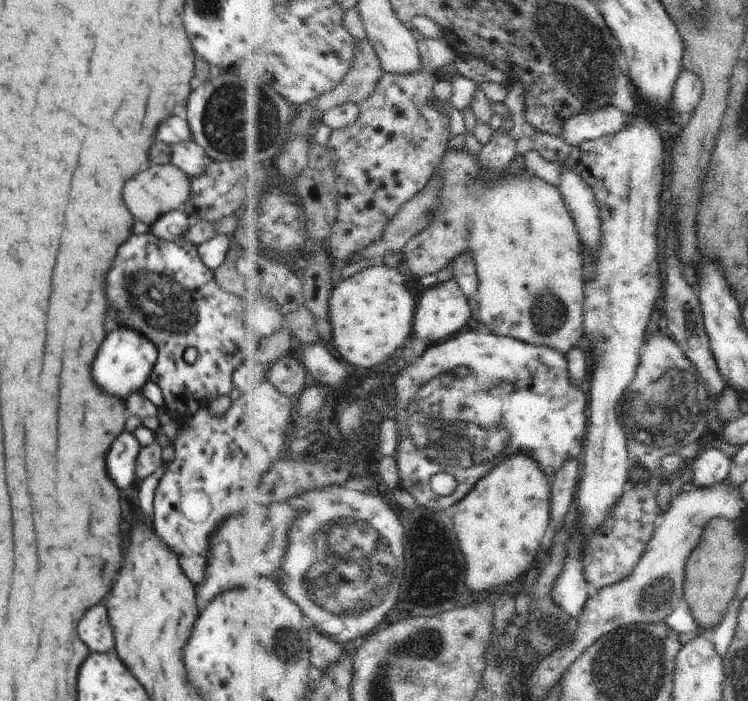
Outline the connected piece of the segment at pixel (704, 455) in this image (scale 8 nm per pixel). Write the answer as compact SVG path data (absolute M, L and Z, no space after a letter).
M716 448L702 450L690 461L692 469L692 484L699 488L712 488L722 482L730 472L732 458Z

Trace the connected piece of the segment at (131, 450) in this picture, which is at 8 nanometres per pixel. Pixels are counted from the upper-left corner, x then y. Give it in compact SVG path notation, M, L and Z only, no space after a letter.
M124 430L112 444L106 456L108 474L116 482L118 488L126 488L130 484L136 484L135 469L141 446L135 438L134 432Z

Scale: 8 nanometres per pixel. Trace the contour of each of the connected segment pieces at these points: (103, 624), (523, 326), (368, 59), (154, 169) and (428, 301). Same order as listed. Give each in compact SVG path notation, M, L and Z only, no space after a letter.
M102 604L88 610L88 614L82 618L78 624L78 636L90 648L90 652L106 652L114 648L114 630Z
M464 147L462 150L448 149L448 154L444 158L440 166L442 170L442 176L444 176L444 182L446 182L446 188L442 190L440 194L440 200L442 200L442 206L438 206L438 214L436 214L436 220L432 222L432 228L428 228L426 232L422 232L420 236L414 238L402 254L405 255L407 264L411 272L418 278L428 278L432 274L440 274L444 268L448 268L451 264L454 265L456 259L458 259L462 252L468 252L472 250L476 254L478 263L478 272L480 279L479 286L479 312L477 314L478 322L484 324L486 331L492 334L514 337L518 340L528 342L534 346L548 346L548 348L554 348L554 350L560 350L562 354L570 354L574 348L578 348L580 340L584 338L585 333L585 314L586 314L586 279L585 279L585 266L586 261L583 253L583 242L581 240L581 234L577 227L577 222L573 217L573 213L565 195L562 194L561 187L546 182L544 178L540 178L538 175L529 175L525 172L530 172L525 168L524 172L520 175L507 175L504 180L500 182L486 182L484 176L480 176L482 172L486 172L486 168L482 168L482 162L480 162L479 155L472 154L470 148Z
M360 40L354 68L338 88L318 98L316 113L320 116L343 104L362 104L370 100L378 90L384 74L386 72L376 47L367 40Z
M171 163L162 166L152 164L146 172L138 172L130 182L126 182L124 202L136 220L152 226L168 212L184 209L191 193L191 180L182 170Z
M454 277L419 295L413 336L430 344L441 343L472 328L473 318L467 294L464 294L458 278Z

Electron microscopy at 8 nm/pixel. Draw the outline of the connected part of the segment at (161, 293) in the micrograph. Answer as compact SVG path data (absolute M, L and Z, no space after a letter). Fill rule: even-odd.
M150 232L144 236L132 234L130 240L126 240L118 250L110 274L106 276L106 290L110 304L118 310L120 324L130 329L136 328L138 333L157 345L157 362L149 380L162 389L165 408L181 422L194 415L201 407L208 406L218 396L235 394L232 374L236 368L249 356L265 355L258 335L254 338L244 336L242 312L244 304L250 304L248 299L237 297L217 286L213 271L199 258L197 246L186 241L184 237L176 242L160 240ZM187 346L193 346L198 351L193 365L187 364L183 358Z

